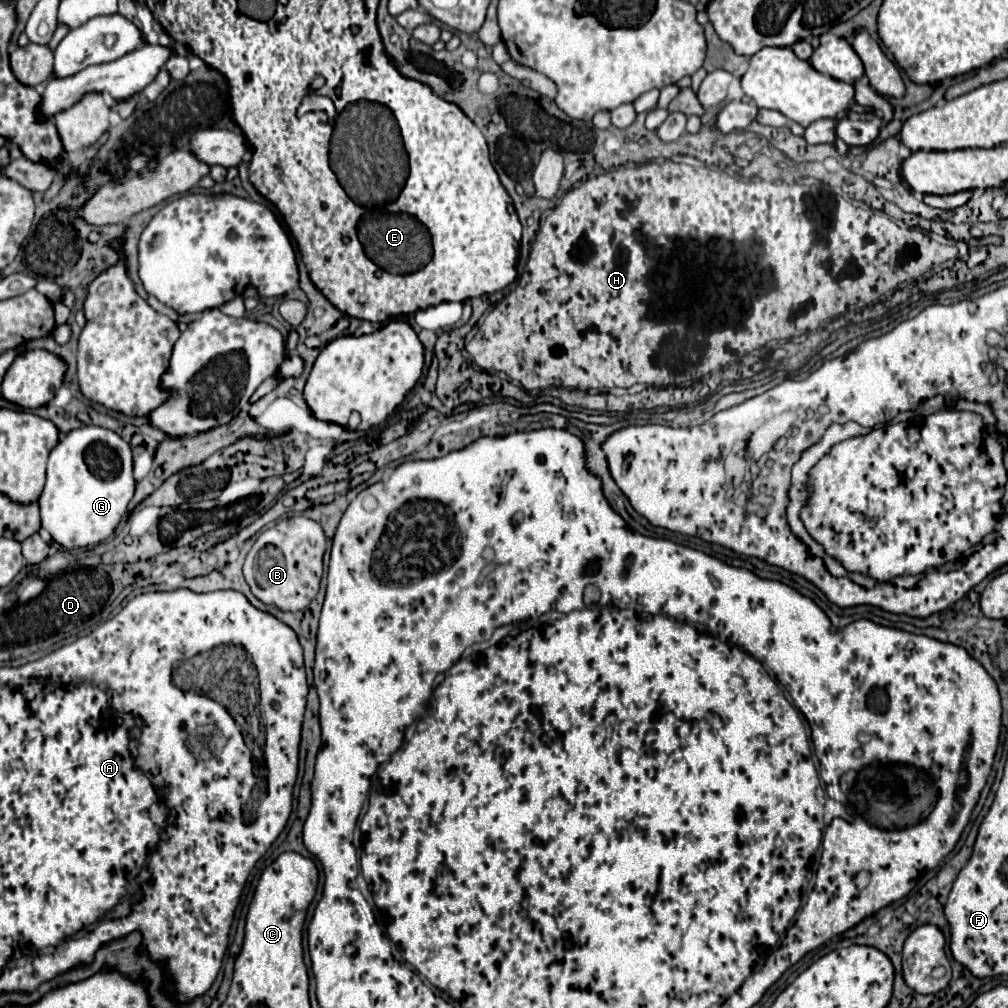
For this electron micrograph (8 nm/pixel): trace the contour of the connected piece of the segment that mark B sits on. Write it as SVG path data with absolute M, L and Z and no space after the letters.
M306 516L280 520L276 526L264 530L254 542L244 562L244 578L260 602L276 604L280 610L290 612L304 610L318 592L324 550L326 536L318 522Z

